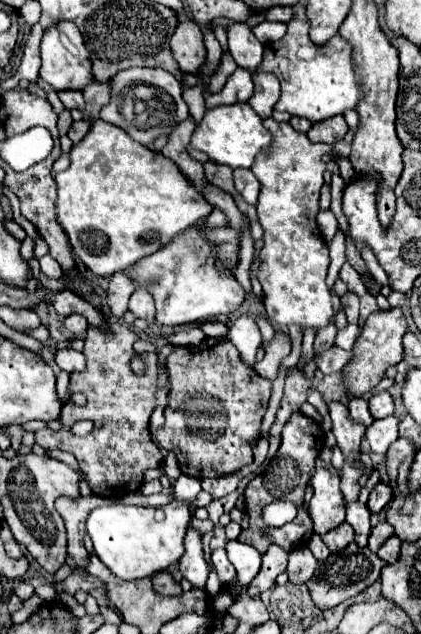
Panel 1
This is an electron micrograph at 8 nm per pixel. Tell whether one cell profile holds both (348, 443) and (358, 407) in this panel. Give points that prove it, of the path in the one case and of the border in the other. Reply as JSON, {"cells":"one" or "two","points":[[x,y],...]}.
{"cells":"two","points":[[348,406],[350,416],[353,418],[353,421],[366,426]]}

